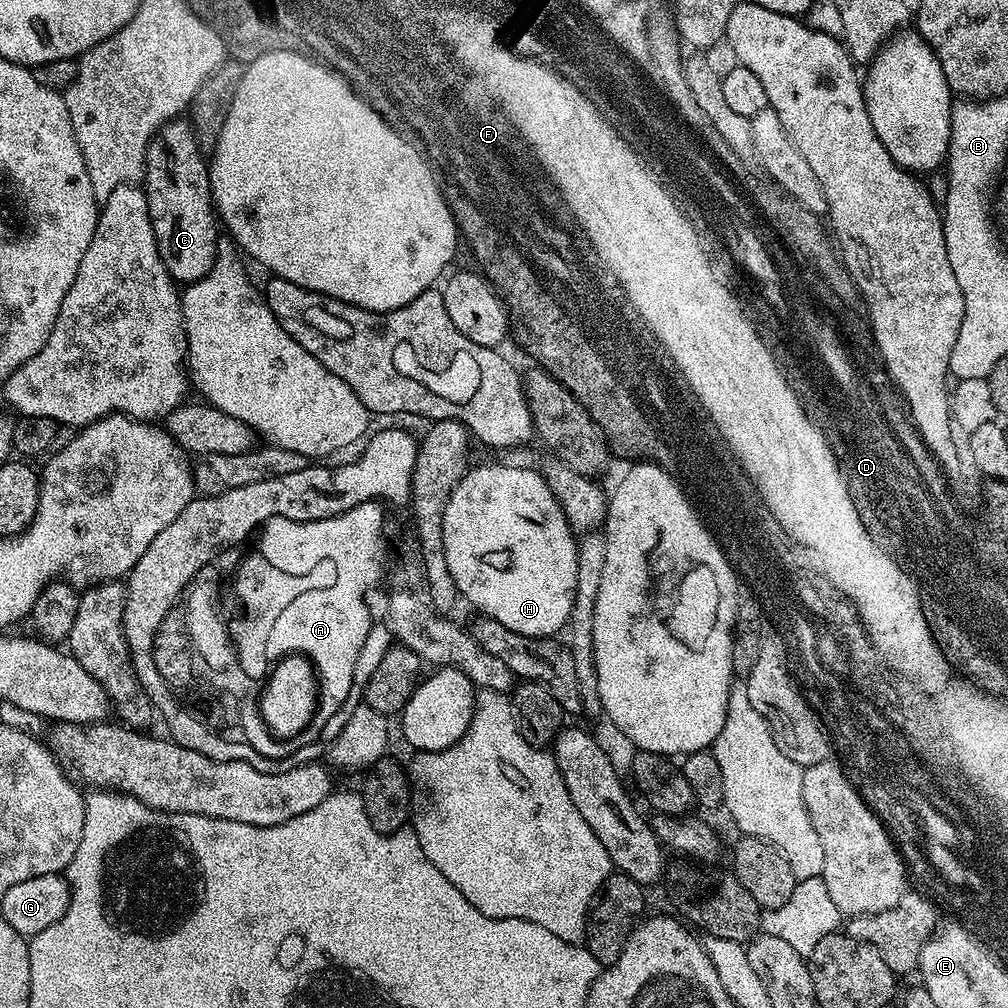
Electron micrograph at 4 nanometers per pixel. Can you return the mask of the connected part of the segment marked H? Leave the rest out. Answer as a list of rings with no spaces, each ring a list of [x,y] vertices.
[[[516,464],[469,467],[444,507],[442,542],[446,566],[450,568],[457,593],[463,599],[465,596],[481,617],[498,622],[519,636],[552,638],[560,633],[570,614],[578,582],[578,540],[541,473],[539,476],[534,469],[519,468]]]

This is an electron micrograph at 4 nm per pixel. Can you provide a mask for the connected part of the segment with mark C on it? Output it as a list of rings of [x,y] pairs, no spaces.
[[[187,119],[169,120],[148,144],[142,187],[148,199],[158,254],[173,281],[184,286],[207,276],[218,259],[218,216],[208,184],[208,170],[205,153],[200,152]]]

